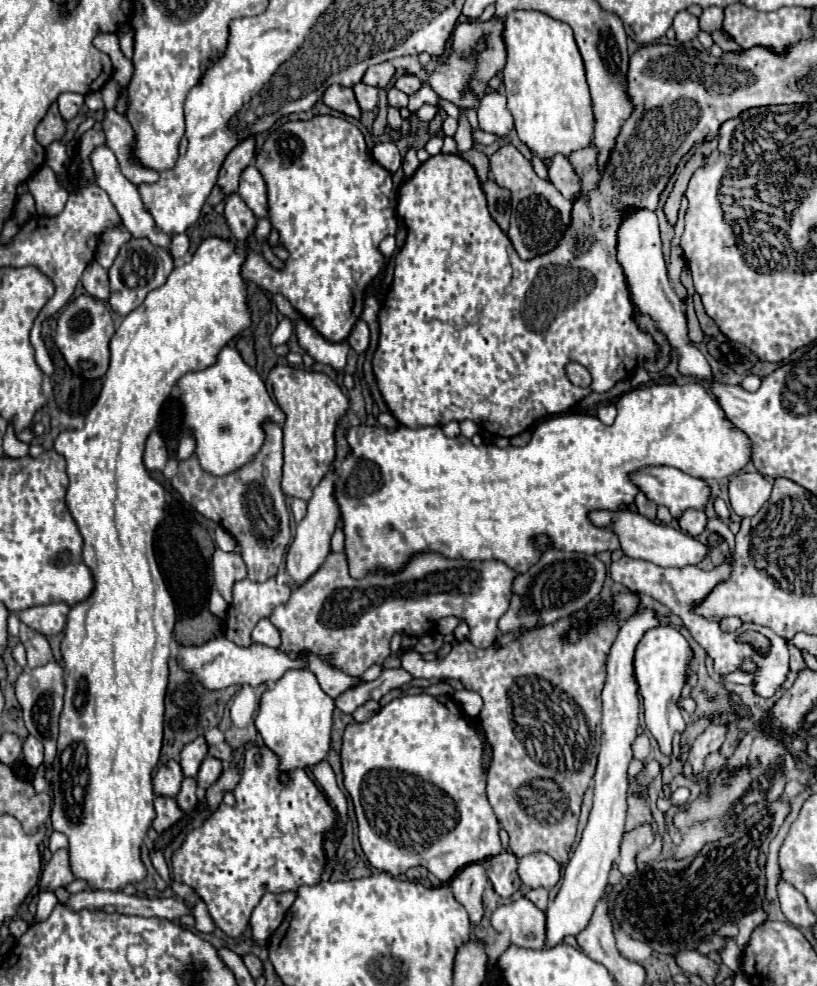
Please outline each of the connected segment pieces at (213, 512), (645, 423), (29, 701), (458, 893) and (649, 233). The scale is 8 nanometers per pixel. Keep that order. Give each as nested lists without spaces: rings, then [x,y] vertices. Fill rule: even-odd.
[[[264,422],[266,440],[260,452],[228,476],[208,476],[200,468],[196,454],[178,462],[178,474],[172,478],[174,490],[202,516],[218,522],[226,532],[234,536],[242,548],[242,558],[248,566],[248,578],[254,582],[264,582],[276,576],[278,568],[286,558],[286,548],[292,540],[290,534],[290,512],[284,502],[284,492],[280,490],[282,478],[282,428],[272,422]]]
[[[696,382],[696,384],[686,384],[686,386],[672,386],[672,384],[654,384],[654,386],[640,386],[636,390],[626,392],[620,400],[618,400],[618,416],[614,420],[614,424],[606,426],[602,424],[596,416],[590,414],[562,414],[562,416],[552,416],[546,418],[544,422],[540,422],[534,432],[532,432],[532,440],[522,446],[494,446],[494,444],[482,444],[482,446],[474,446],[468,438],[464,436],[454,436],[448,438],[442,434],[442,430],[438,426],[424,426],[424,428],[406,428],[406,426],[398,426],[394,430],[388,428],[374,428],[374,426],[358,426],[358,428],[350,428],[348,430],[348,444],[352,448],[352,456],[348,456],[340,466],[338,466],[338,476],[340,482],[336,486],[336,498],[342,510],[342,518],[344,518],[344,534],[346,534],[346,554],[348,554],[348,562],[350,562],[350,574],[354,578],[362,578],[368,570],[374,570],[376,566],[380,566],[386,572],[396,572],[404,566],[404,562],[418,554],[418,552],[440,552],[446,558],[464,558],[464,560],[500,560],[504,562],[508,568],[516,570],[518,574],[524,574],[530,566],[534,566],[540,556],[544,554],[538,546],[536,546],[536,538],[538,536],[548,536],[552,548],[556,550],[566,550],[566,552],[582,552],[582,554],[600,554],[600,552],[614,552],[620,548],[618,536],[612,532],[612,528],[600,528],[596,524],[590,522],[588,514],[594,510],[618,510],[620,506],[628,506],[634,502],[636,494],[640,492],[640,488],[636,488],[630,480],[630,476],[646,466],[674,466],[682,472],[688,472],[692,476],[700,476],[700,478],[726,478],[732,476],[736,472],[740,472],[750,460],[752,460],[752,442],[750,438],[738,430],[724,414],[724,410],[720,408],[718,400],[712,396],[712,392]]]
[[[48,662],[42,668],[34,668],[32,674],[20,674],[16,680],[16,698],[24,712],[24,724],[26,724],[28,732],[44,744],[46,778],[48,778],[50,764],[56,756],[56,738],[58,738],[58,718],[62,712],[62,696],[64,696],[64,670],[58,662]]]
[[[480,862],[462,868],[450,882],[452,894],[466,908],[466,912],[470,916],[470,928],[476,928],[484,916],[482,892],[484,892],[486,882],[488,882],[488,878],[486,878],[484,866]]]
[[[634,210],[630,212],[620,226],[618,232],[618,262],[624,268],[628,288],[632,294],[632,302],[640,308],[640,312],[650,312],[656,326],[668,336],[674,352],[680,358],[680,372],[684,376],[696,376],[696,378],[712,378],[710,366],[704,360],[702,352],[690,344],[688,340],[688,328],[686,328],[686,314],[684,304],[676,296],[674,288],[668,282],[666,264],[662,258],[662,242],[660,242],[660,230],[658,230],[658,218],[650,210]]]

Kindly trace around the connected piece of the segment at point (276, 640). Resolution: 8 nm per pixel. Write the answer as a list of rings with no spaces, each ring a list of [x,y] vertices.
[[[268,618],[260,620],[258,626],[252,632],[252,642],[256,644],[264,644],[270,648],[278,648],[280,646],[280,632],[272,626],[272,622]]]

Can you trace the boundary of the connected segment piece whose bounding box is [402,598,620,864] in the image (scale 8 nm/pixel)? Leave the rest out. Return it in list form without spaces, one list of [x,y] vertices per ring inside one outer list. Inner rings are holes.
[[[600,598],[592,600],[586,608],[574,612],[556,624],[542,626],[520,636],[498,636],[496,646],[486,650],[472,646],[470,642],[456,642],[446,658],[426,662],[418,652],[402,656],[402,668],[414,678],[426,680],[458,679],[466,690],[474,690],[482,696],[484,708],[480,712],[480,726],[486,740],[492,746],[492,762],[488,768],[488,800],[510,836],[510,850],[516,858],[532,852],[546,852],[558,864],[566,864],[566,854],[576,838],[576,820],[580,816],[580,804],[584,790],[592,785],[598,750],[600,750],[600,692],[606,680],[606,656],[616,640],[620,626],[612,612]],[[586,618],[592,622],[582,624]],[[578,622],[584,636],[578,642],[568,642],[572,624]]]

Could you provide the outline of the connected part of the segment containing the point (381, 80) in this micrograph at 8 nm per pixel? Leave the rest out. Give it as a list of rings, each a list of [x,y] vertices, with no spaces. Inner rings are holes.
[[[390,62],[384,64],[376,64],[372,68],[368,68],[368,72],[364,74],[364,84],[368,86],[376,86],[376,88],[386,88],[392,80],[392,76],[396,74],[396,68]]]

